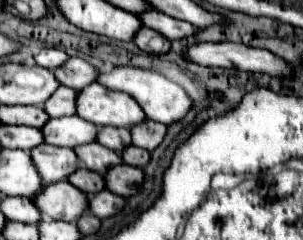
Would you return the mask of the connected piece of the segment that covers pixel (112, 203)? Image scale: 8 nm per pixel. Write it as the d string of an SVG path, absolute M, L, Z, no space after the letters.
M100 191L100 193L94 193L94 195L88 195L90 199L90 211L100 217L100 219L106 219L106 217L112 217L116 215L124 205L126 205L126 199L116 195L116 193L110 193L110 191Z

